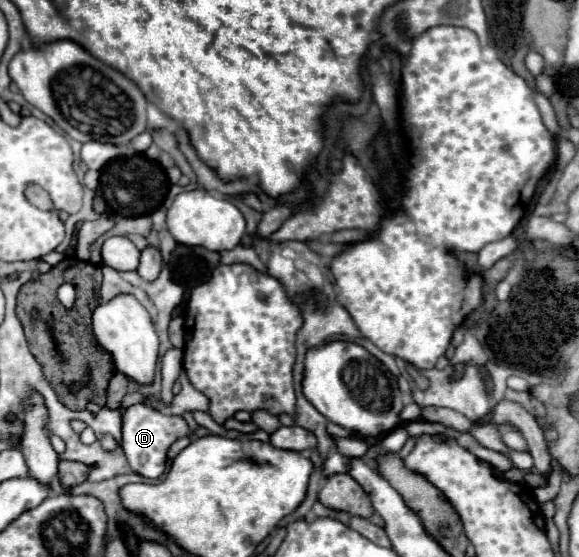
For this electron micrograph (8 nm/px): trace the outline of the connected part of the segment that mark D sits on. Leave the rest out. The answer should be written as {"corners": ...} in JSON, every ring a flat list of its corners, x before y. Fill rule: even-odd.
{"corners":[[144,403,130,405,122,417,122,449,132,471,142,477,160,477,166,471,166,453,170,445,184,435,188,435,188,425,182,417,164,415,158,409,148,407]]}

